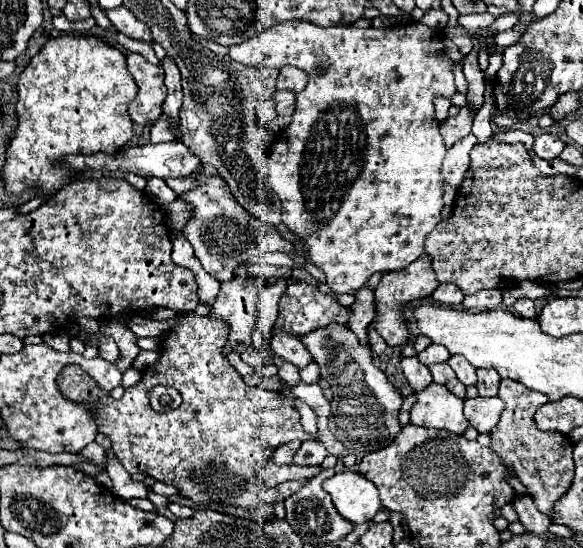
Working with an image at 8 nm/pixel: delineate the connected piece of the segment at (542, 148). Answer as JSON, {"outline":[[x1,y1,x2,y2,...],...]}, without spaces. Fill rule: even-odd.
{"outline":[[544,133,534,139,534,153,540,159,556,159,562,149,564,149,564,143,556,135]]}

